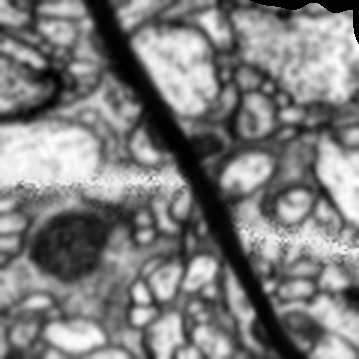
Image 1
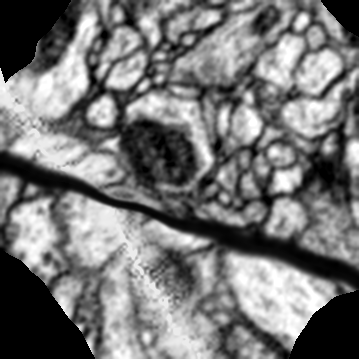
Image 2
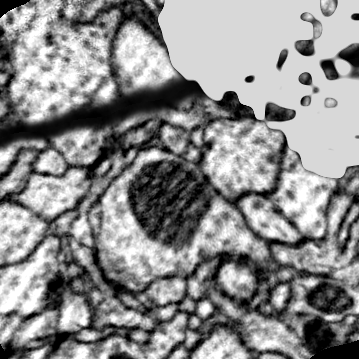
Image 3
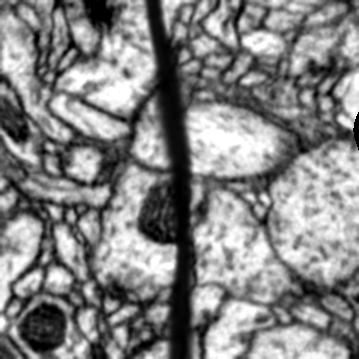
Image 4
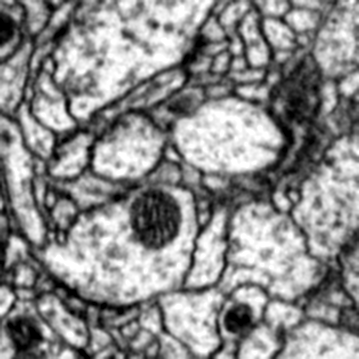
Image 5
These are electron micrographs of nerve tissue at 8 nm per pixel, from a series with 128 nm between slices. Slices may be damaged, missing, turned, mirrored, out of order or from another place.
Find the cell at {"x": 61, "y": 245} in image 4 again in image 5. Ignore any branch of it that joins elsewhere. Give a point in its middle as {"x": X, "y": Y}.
{"x": 8, "y": 137}

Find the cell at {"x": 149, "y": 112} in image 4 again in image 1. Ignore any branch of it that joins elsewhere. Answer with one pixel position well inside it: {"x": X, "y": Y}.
{"x": 172, "y": 65}

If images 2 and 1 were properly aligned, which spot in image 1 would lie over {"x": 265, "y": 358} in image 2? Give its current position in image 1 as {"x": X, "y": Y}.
{"x": 21, "y": 98}

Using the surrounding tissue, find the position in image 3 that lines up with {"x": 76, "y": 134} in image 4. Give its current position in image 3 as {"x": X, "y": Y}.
{"x": 271, "y": 254}

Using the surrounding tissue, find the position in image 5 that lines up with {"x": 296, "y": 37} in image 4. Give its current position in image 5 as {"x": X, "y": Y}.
{"x": 317, "y": 35}

